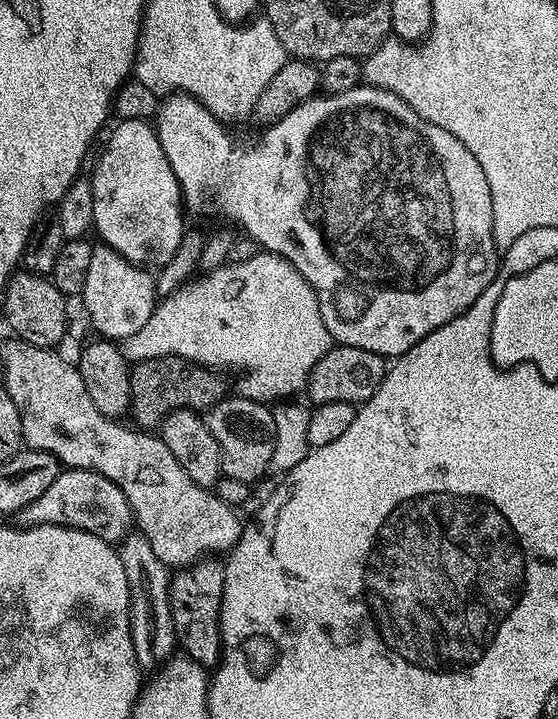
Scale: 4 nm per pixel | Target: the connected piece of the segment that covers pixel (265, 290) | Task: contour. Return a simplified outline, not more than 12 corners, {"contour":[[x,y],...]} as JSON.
{"contour":[[260,250],[185,282],[123,341],[303,393],[333,347],[320,299]]}

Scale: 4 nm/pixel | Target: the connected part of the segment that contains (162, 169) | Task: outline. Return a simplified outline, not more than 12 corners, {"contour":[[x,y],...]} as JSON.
{"contour":[[117,121],[90,175],[92,228],[132,264],[184,240],[155,127]]}

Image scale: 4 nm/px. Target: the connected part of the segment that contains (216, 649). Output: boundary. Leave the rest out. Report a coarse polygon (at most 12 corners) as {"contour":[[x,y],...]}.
{"contour":[[197,560],[168,581],[179,651],[220,663],[224,564]]}

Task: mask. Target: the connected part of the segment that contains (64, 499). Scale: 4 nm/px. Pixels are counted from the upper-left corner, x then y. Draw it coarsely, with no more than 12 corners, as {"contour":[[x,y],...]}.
{"contour":[[64,468],[21,525],[77,528],[116,546],[132,507],[97,472]]}

